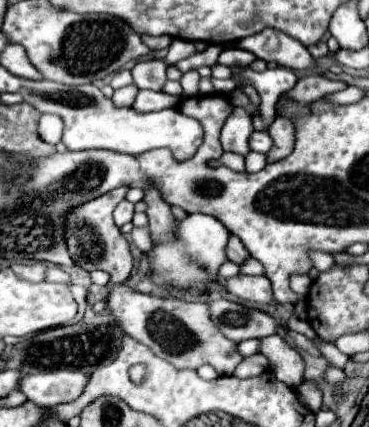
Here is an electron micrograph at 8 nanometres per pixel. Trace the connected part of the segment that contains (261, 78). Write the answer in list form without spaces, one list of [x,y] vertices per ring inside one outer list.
[[[246,67],[246,69],[236,69],[230,79],[220,81],[220,79],[210,77],[210,81],[212,81],[216,93],[220,93],[220,95],[228,95],[228,93],[230,93],[234,87],[238,87],[240,83],[252,85],[252,87],[260,93],[260,97],[262,97],[260,111],[262,111],[262,121],[264,121],[264,125],[266,125],[264,131],[268,131],[268,125],[274,123],[274,119],[276,119],[276,117],[274,117],[274,113],[276,113],[276,111],[274,111],[276,93],[286,93],[286,91],[290,91],[290,89],[296,85],[298,77],[294,75],[294,71],[290,71],[290,69],[286,69],[286,67],[266,69],[266,71],[262,71],[262,73],[252,71],[250,67]]]

